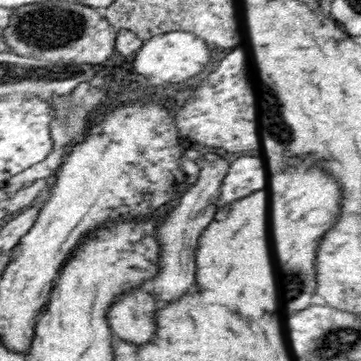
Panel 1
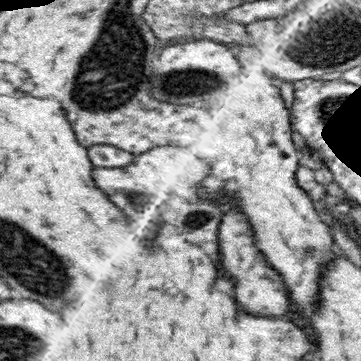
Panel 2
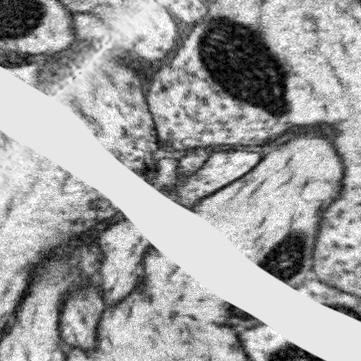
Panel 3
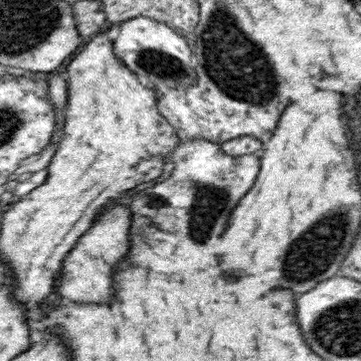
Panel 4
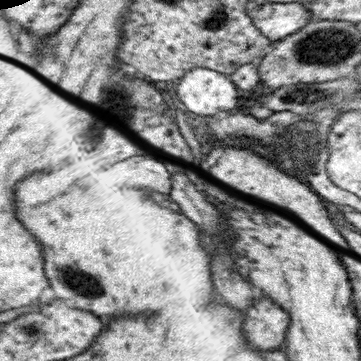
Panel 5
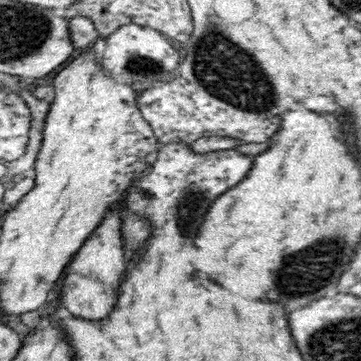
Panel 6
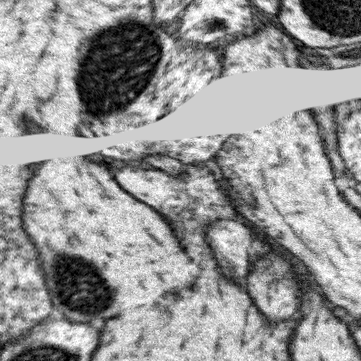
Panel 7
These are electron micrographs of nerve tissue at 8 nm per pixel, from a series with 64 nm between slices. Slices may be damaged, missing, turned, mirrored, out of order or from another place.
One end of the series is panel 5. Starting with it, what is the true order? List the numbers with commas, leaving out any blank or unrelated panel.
5, 1, 3, 7, 6, 4, 2

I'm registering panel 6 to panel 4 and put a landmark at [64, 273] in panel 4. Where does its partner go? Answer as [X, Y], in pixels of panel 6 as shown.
[61, 281]

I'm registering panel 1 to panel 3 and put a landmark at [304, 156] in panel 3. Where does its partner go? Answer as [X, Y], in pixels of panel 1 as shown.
[306, 180]

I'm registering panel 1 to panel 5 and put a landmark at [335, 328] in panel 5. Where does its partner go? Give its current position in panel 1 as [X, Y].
[61, 327]

